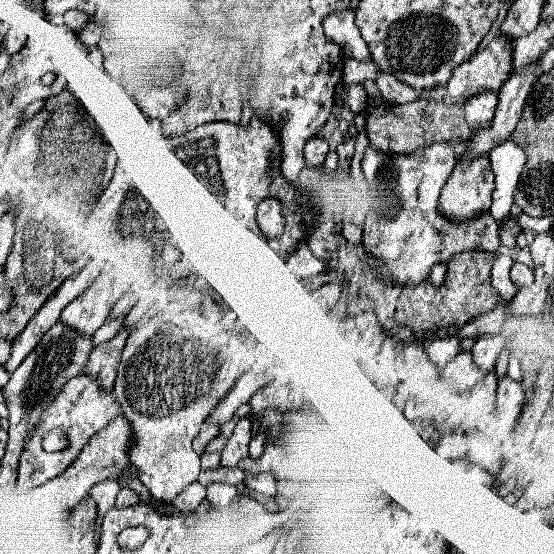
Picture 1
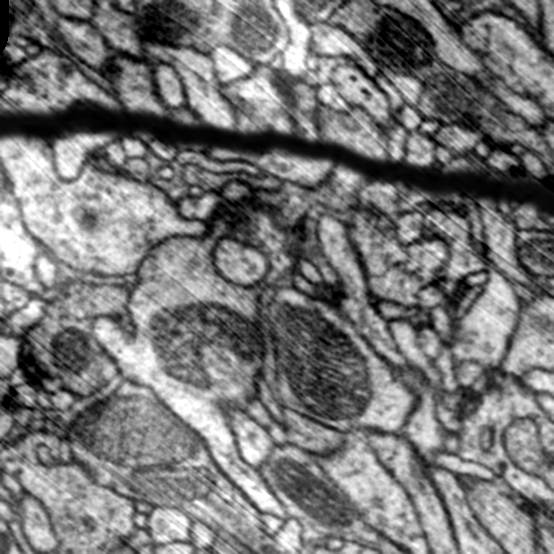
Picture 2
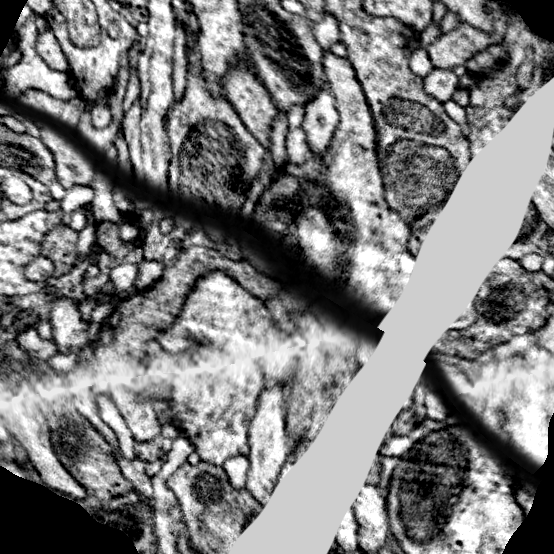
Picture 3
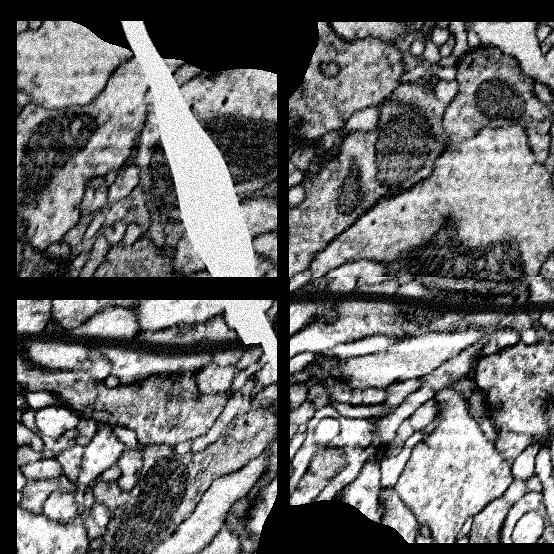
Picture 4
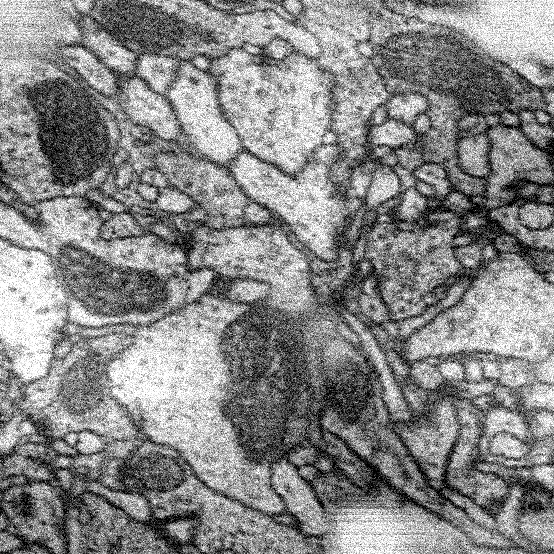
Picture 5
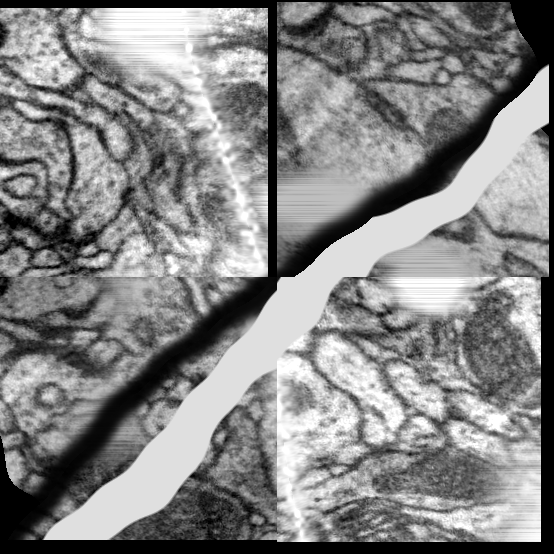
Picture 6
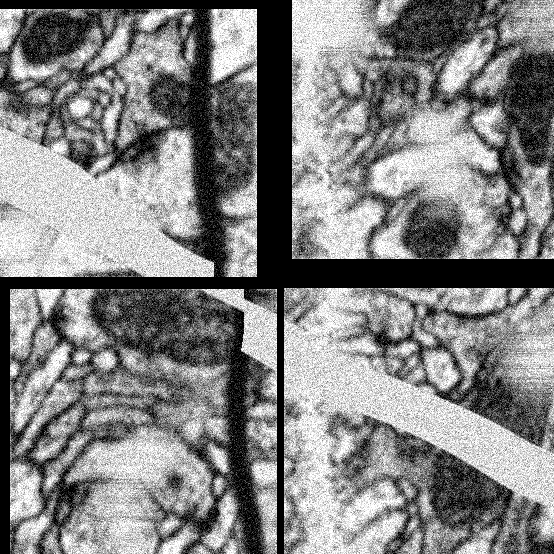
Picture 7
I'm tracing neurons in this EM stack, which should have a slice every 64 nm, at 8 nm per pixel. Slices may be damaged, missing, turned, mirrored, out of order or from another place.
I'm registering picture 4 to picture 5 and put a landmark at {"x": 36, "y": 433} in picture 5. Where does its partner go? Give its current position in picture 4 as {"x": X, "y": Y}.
{"x": 466, "y": 44}

